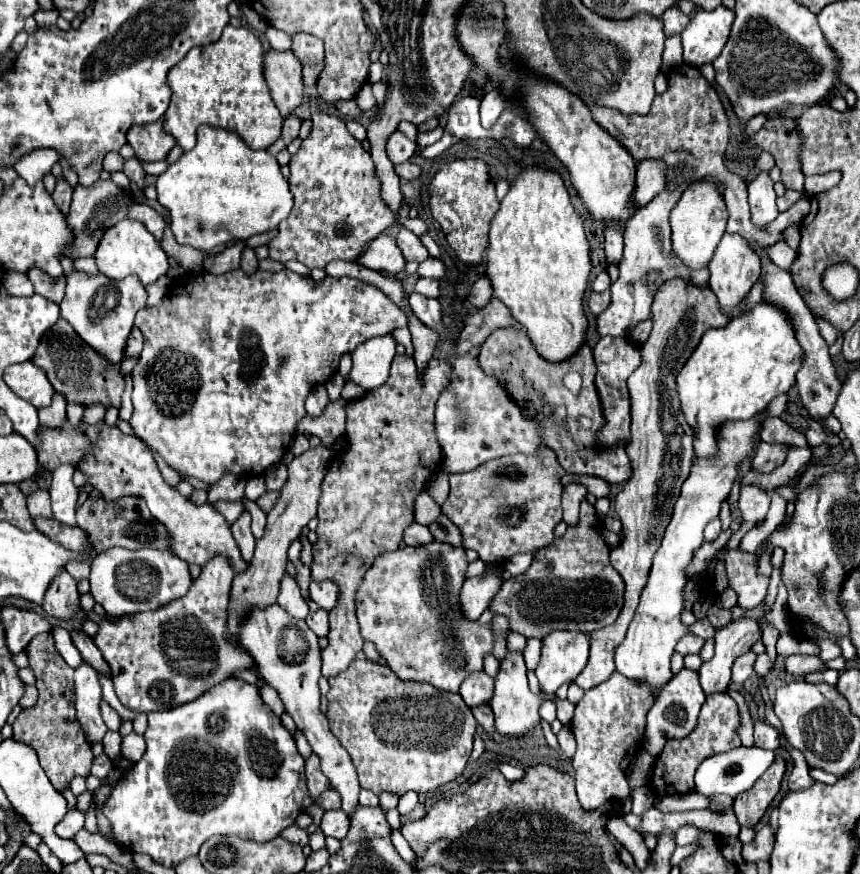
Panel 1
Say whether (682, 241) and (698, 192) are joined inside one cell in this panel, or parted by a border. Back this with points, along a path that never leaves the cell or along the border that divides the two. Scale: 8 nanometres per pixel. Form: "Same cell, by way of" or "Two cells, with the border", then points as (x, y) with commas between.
Same cell, by way of (682, 239)

